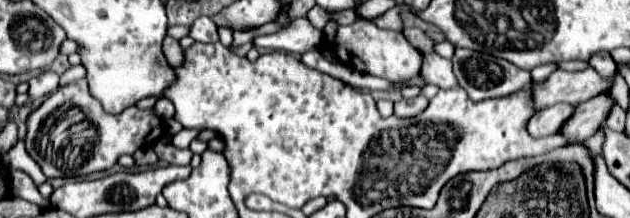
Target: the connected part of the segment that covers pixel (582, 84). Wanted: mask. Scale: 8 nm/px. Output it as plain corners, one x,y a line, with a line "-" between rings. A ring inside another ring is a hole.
592,67
578,73
556,69
546,81
532,85
532,103
536,111
552,107
556,103
576,105
600,95
610,87
612,87
612,79
608,81
602,79

